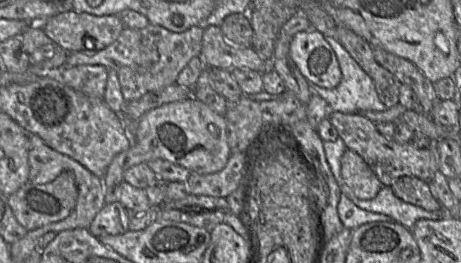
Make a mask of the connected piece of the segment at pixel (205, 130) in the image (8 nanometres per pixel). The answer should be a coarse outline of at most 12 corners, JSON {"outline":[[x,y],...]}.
{"outline":[[191,96],[145,113],[103,177],[164,159],[212,174],[231,149],[224,115]]}

